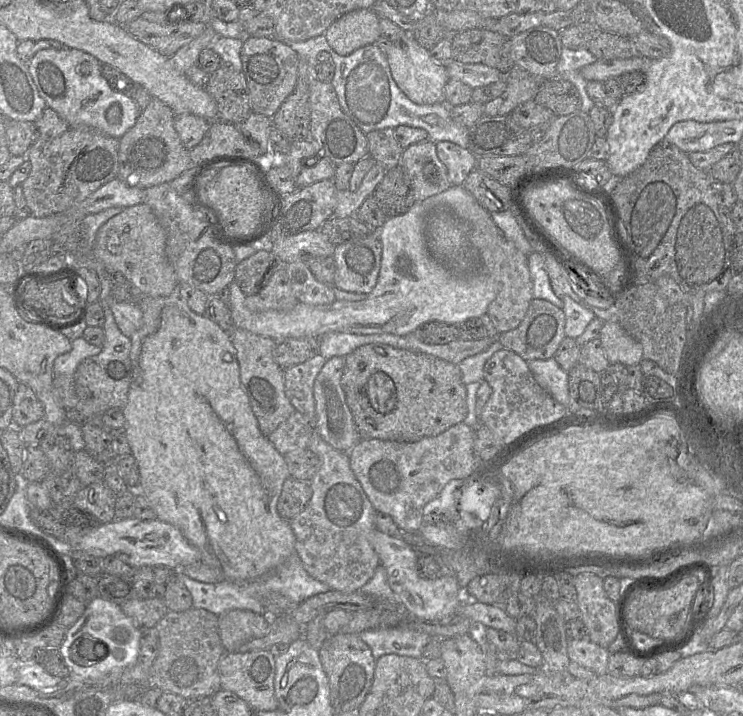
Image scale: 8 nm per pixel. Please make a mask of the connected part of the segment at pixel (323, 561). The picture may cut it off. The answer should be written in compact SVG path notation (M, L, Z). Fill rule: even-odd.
M315 431L311 436L308 449L318 455L321 466L310 481L311 499L300 513L289 521L295 534L296 553L307 573L314 579L327 584L332 590L345 593L357 592L373 577L375 569L380 565L379 556L369 541L371 532L376 529L377 511L353 473L348 453L336 450Z

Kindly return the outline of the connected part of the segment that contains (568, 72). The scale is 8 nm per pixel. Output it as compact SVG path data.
M562 48L561 57L556 68L556 76L562 80L571 82L578 90L581 96L581 109L583 112L589 113L595 103L587 94L587 84L580 70L598 59L592 55L587 49L570 50Z

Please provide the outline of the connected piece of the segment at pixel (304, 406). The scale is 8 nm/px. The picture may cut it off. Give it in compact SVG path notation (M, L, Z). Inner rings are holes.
M318 354L311 359L284 370L285 393L296 411L313 425L315 423L314 382L326 363Z

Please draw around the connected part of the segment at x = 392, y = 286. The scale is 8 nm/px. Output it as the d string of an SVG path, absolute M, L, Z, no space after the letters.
M452 185L423 201L415 201L405 213L387 218L380 227L381 268L378 281L366 298L353 302L336 299L326 305L310 305L299 301L290 309L253 312L246 307L246 296L234 280L228 286L228 307L233 327L281 343L288 338L321 338L330 332L406 335L428 322L461 325L468 319L480 318L497 296L500 283L490 276L453 273L432 256L426 242L425 222L435 208L450 209L458 218L470 224L475 235L488 231L498 233L490 213L473 195L462 185Z

